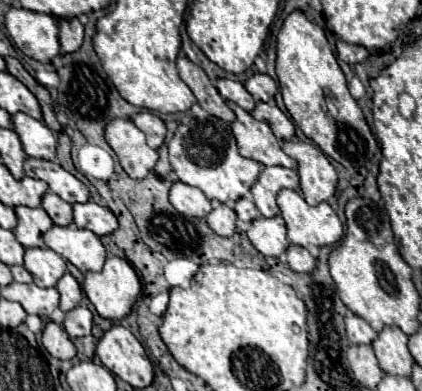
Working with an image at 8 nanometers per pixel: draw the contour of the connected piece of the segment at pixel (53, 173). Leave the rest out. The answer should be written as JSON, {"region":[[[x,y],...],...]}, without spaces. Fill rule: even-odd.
{"region":[[[28,158],[26,166],[24,166],[26,176],[30,178],[38,178],[44,180],[50,188],[50,192],[54,192],[56,196],[60,196],[64,202],[68,204],[76,204],[76,202],[88,202],[90,192],[88,188],[70,172],[66,172],[60,164],[56,162],[46,162],[46,160],[36,160],[36,158]]]}

